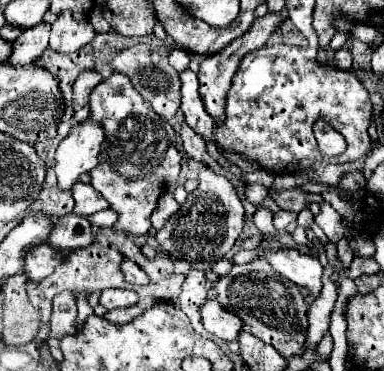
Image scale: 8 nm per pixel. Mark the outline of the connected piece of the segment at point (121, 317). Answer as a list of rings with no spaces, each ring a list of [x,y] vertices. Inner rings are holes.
[[[133,305],[133,307],[125,307],[125,309],[113,309],[113,311],[107,311],[105,317],[107,317],[111,323],[119,323],[119,325],[123,325],[123,323],[129,323],[131,319],[139,317],[141,313],[143,313],[143,311],[141,311],[137,305]]]

